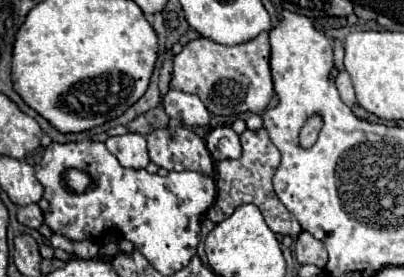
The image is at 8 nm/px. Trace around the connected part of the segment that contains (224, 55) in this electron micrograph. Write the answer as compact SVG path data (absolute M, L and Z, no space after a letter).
M270 31L240 45L220 45L212 39L194 39L174 57L174 73L170 87L194 93L202 99L206 109L214 115L242 115L262 113L272 95L274 83L270 73Z

